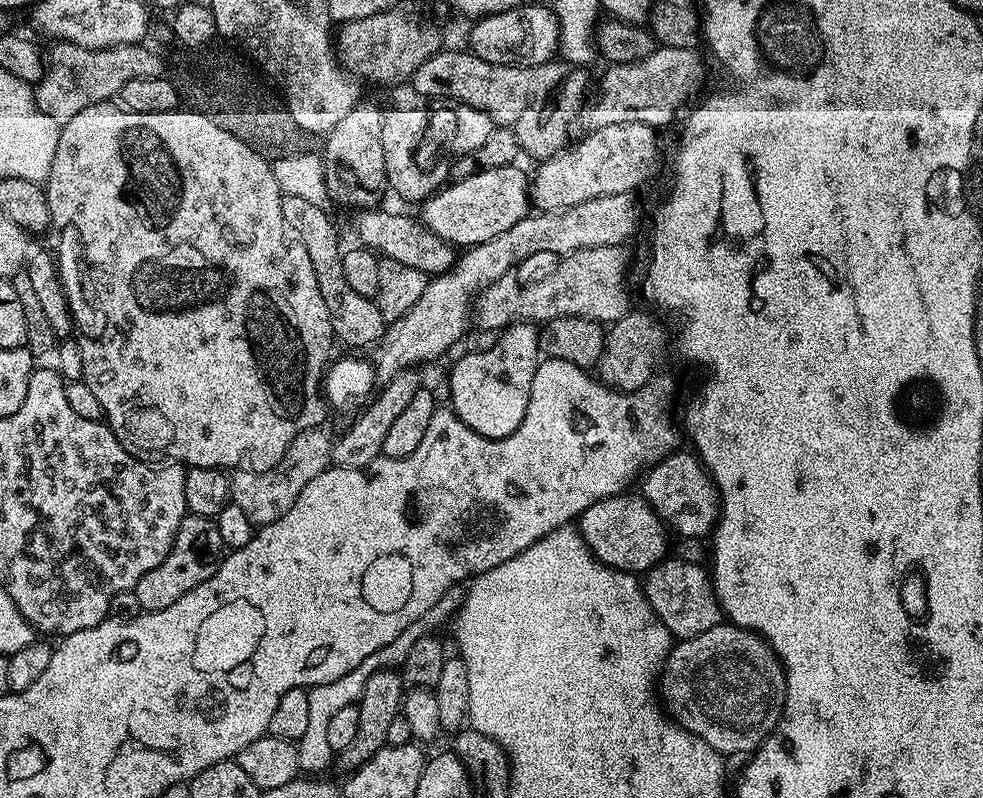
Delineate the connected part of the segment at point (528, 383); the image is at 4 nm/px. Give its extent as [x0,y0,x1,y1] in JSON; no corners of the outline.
[448,323,542,440]

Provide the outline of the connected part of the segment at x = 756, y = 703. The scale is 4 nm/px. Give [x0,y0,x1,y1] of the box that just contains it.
[658,622,784,758]

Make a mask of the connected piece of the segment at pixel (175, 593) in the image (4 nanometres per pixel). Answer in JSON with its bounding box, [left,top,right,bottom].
[135,514,226,612]

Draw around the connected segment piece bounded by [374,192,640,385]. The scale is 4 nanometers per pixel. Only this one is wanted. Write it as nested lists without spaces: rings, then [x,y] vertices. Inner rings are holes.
[[[623,192],[613,196],[592,198],[590,202],[567,208],[561,212],[529,214],[523,216],[518,222],[514,222],[514,226],[510,226],[510,230],[490,238],[490,242],[471,245],[459,255],[450,271],[429,279],[426,290],[422,290],[422,298],[418,298],[418,302],[414,302],[414,306],[410,306],[410,310],[406,314],[402,314],[402,318],[391,321],[385,327],[384,339],[378,344],[380,357],[374,360],[375,379],[381,385],[389,384],[399,372],[415,369],[420,366],[416,364],[424,364],[427,360],[436,360],[443,352],[447,353],[452,344],[461,340],[465,332],[469,331],[468,312],[470,316],[474,308],[474,298],[496,279],[519,269],[518,266],[523,260],[528,260],[531,256],[540,256],[543,252],[567,254],[582,247],[627,245],[627,240],[635,234],[636,227],[640,224],[640,208],[636,205],[636,198],[635,195]]]

